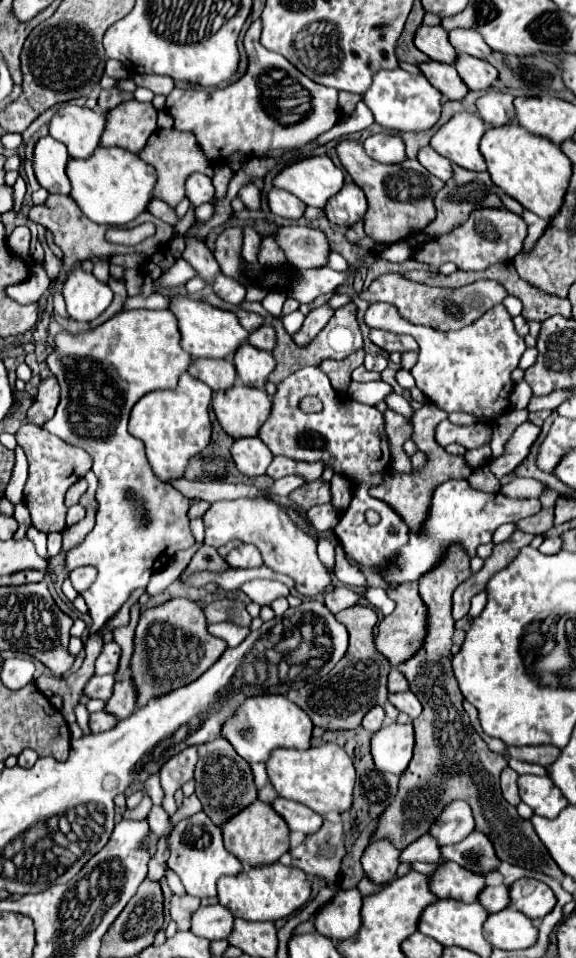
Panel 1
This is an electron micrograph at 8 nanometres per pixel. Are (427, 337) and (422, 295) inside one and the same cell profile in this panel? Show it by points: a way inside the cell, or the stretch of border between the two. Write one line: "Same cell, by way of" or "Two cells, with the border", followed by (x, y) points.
Two cells, with the border (383, 302), (388, 302), (395, 306), (397, 312), (405, 320), (413, 324), (430, 326), (435, 330), (443, 332), (457, 331), (466, 327)

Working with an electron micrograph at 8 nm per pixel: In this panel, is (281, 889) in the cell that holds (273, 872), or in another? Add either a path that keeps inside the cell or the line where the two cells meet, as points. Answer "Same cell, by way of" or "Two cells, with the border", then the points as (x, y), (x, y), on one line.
Same cell, by way of (274, 881)

